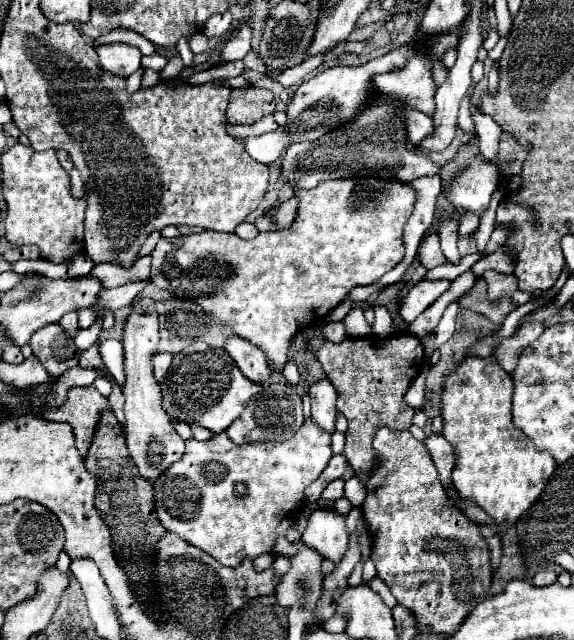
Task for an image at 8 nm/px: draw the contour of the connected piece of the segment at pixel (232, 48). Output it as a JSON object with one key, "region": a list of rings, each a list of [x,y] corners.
{"region":[[[243,22],[241,30],[231,40],[227,40],[227,44],[221,48],[221,60],[233,62],[245,58],[247,50],[251,48],[251,36],[253,36],[253,28],[249,26],[249,22]]]}

